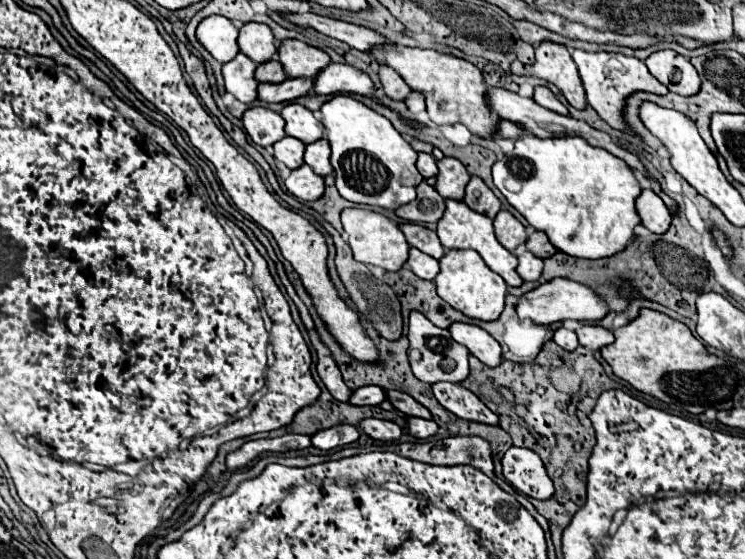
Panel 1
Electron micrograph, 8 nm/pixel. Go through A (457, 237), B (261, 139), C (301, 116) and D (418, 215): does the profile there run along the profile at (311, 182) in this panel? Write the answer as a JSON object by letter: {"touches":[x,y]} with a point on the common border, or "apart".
{"A":"apart","B":"apart","C":"apart","D":"apart"}

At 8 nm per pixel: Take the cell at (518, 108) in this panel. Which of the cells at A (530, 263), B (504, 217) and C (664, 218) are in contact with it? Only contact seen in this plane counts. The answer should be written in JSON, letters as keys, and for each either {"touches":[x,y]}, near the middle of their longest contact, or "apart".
{"A":"apart","B":"apart","C":{"touches":[588,143]}}

